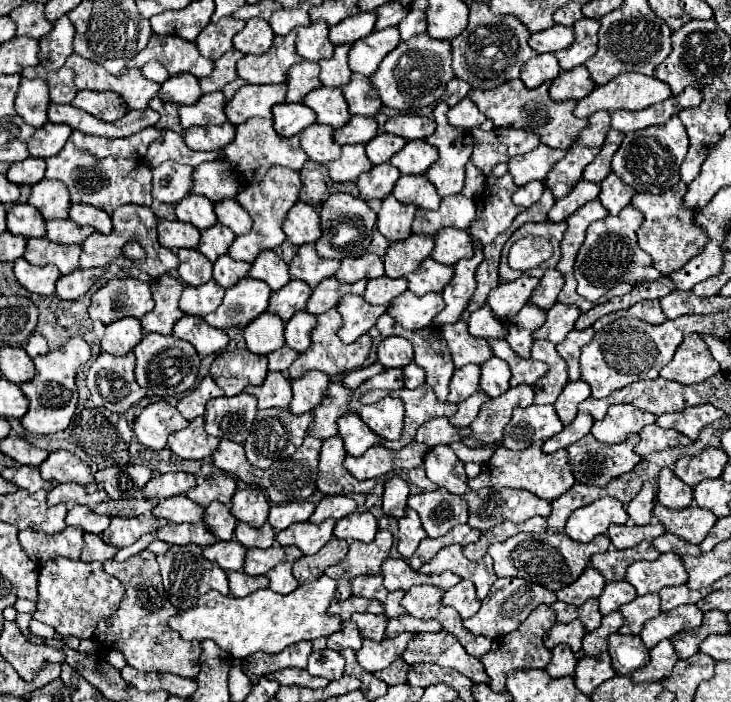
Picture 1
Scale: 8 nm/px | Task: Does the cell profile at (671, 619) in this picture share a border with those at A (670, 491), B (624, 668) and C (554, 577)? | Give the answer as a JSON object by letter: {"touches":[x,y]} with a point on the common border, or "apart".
{"A":"apart","B":{"touches":[643,642]},"C":"apart"}

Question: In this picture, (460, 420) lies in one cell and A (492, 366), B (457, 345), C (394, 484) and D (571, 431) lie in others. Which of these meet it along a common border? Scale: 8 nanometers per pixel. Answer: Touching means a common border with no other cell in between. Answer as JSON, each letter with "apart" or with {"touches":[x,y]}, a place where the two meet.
{"A":{"touches":[485,392]},"B":"apart","C":"apart","D":"apart"}

